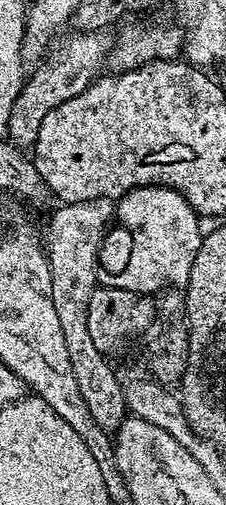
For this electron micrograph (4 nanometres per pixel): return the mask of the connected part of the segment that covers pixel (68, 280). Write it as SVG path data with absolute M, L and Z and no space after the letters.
M93 198L91 202L76 202L61 204L56 210L48 225L48 235L44 237L47 259L52 273L52 303L59 316L60 329L63 330L64 341L67 344L68 358L71 360L76 385L87 402L88 411L102 430L107 433L116 432L128 417L124 393L120 387L117 370L108 363L105 352L96 348L88 330L88 304L89 298L98 286L98 257L100 245L106 223L115 218L117 204L110 198Z

